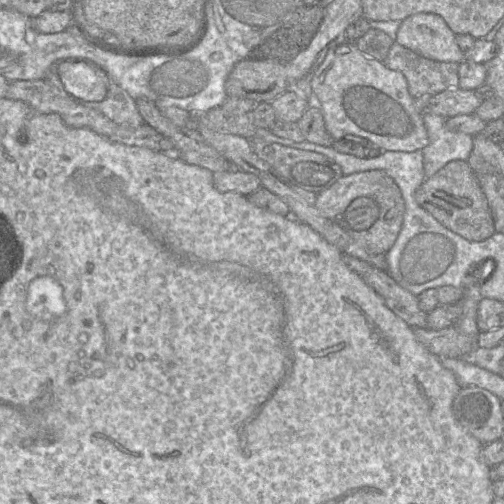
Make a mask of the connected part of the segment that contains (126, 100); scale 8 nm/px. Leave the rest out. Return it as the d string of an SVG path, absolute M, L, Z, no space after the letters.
M66 59L60 61L58 76L68 97L86 107L98 110L113 122L124 127L138 128L144 122L135 100L112 77L90 59Z

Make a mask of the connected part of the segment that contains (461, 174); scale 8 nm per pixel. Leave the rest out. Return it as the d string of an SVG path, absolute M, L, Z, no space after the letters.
M465 160L450 161L433 176L425 178L415 192L415 199L421 207L427 210L440 223L468 240L482 241L495 233L494 219L488 200L473 169Z

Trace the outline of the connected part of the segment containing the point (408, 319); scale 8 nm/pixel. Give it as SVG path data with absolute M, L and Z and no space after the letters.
M343 254L343 260L398 317L412 328L427 328L427 313L419 308L418 296L401 287L385 270L349 254Z

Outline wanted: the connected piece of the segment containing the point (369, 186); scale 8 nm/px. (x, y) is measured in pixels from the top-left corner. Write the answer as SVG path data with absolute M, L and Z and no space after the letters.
M383 170L343 175L316 196L320 214L338 224L370 254L386 254L402 228L405 202L400 188Z

